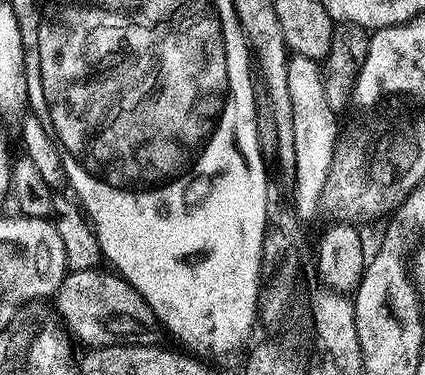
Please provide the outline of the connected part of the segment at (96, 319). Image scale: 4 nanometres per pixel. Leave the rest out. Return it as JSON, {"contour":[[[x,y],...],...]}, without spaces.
{"contour":[[[102,267],[68,271],[57,293],[63,307],[62,321],[72,337],[86,346],[105,344],[150,344],[161,331],[159,316],[128,280]]]}

